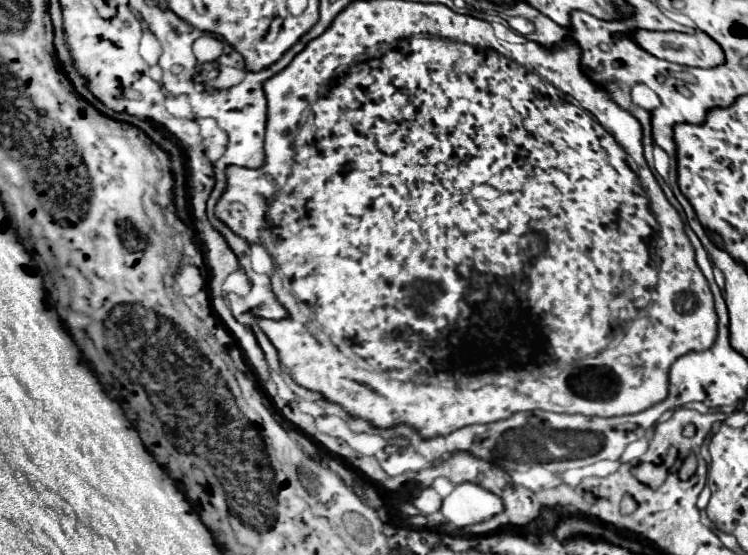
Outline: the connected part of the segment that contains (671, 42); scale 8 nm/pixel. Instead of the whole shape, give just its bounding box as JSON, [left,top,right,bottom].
[637,31,725,67]

